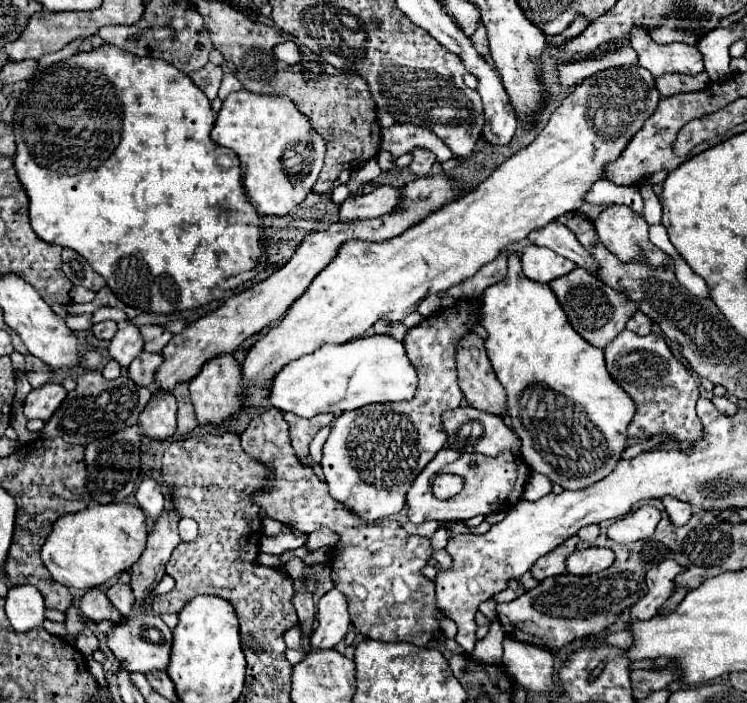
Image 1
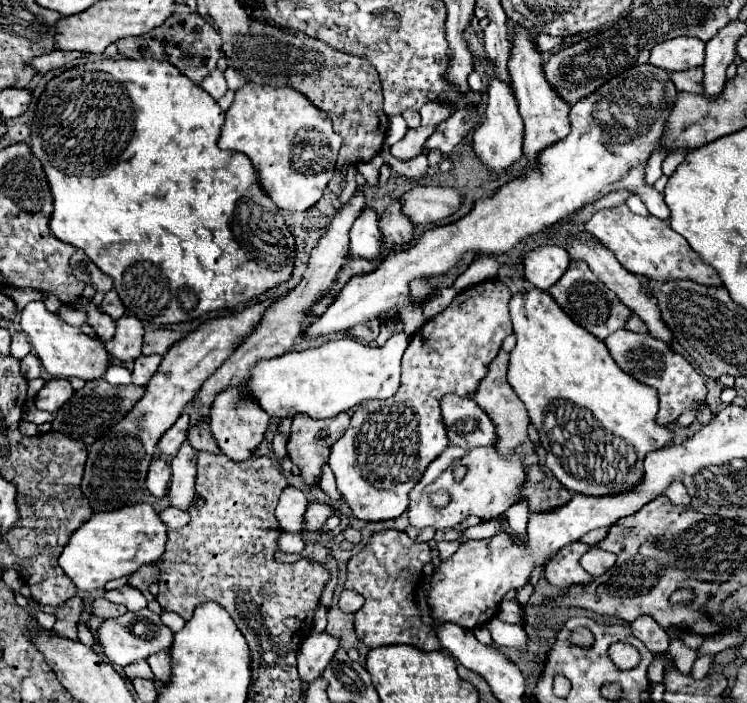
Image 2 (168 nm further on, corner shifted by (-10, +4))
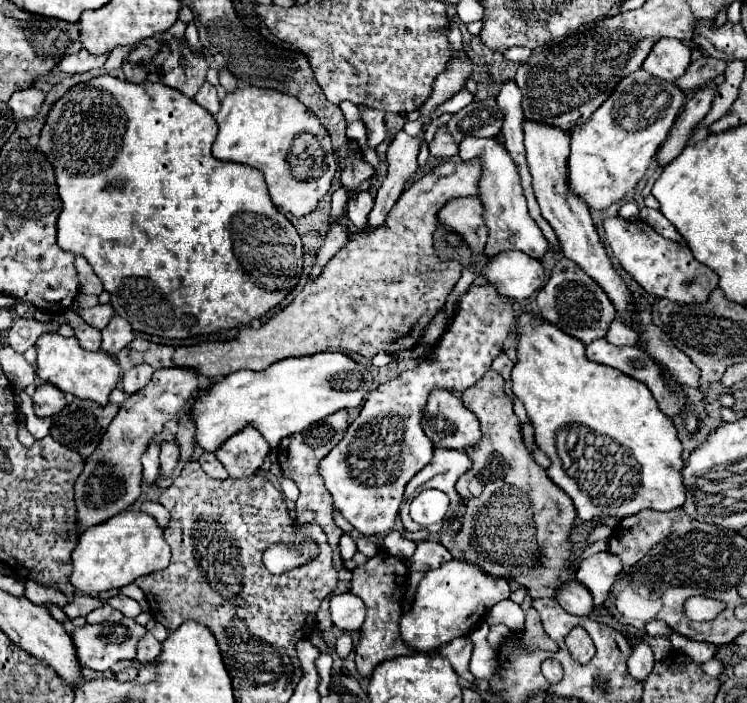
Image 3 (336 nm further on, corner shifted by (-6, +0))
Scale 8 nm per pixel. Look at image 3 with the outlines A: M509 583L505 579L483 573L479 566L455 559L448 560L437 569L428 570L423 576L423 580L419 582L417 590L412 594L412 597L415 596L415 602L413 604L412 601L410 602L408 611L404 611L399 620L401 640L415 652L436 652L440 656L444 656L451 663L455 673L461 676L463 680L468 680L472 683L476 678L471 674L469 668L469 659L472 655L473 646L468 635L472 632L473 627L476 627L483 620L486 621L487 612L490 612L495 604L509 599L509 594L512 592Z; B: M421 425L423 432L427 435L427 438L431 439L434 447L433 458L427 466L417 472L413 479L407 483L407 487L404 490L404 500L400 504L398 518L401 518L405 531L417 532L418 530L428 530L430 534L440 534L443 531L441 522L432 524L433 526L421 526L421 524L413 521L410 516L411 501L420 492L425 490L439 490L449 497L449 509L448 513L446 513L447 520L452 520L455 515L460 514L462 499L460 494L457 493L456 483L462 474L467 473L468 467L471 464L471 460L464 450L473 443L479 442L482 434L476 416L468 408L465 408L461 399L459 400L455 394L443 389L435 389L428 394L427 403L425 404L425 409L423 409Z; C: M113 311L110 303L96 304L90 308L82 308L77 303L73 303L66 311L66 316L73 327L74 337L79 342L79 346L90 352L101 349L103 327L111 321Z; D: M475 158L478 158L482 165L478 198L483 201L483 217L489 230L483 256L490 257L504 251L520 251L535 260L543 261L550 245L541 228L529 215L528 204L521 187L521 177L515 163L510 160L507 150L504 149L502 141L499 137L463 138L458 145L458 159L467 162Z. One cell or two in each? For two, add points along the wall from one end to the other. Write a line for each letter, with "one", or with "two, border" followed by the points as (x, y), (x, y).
A: two, border (467, 636), (460, 635), (455, 637), (434, 651)
B: two, border (434, 449), (444, 447), (463, 450)
C: two, border (69, 309), (87, 324), (100, 330)
D: one

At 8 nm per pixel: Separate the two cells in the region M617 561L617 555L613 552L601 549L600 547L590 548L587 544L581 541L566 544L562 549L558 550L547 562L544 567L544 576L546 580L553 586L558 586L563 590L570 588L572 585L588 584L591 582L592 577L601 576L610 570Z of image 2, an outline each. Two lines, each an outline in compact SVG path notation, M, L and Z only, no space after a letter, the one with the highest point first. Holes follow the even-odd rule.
M581 541L566 544L558 550L547 562L544 567L544 576L553 586L558 586L563 590L570 588L572 585L588 584L592 580L591 574L588 574L580 566L580 559L583 554L589 551L590 546L583 544Z
M600 547L589 548L580 559L580 566L592 577L601 576L610 570L617 561L617 555Z

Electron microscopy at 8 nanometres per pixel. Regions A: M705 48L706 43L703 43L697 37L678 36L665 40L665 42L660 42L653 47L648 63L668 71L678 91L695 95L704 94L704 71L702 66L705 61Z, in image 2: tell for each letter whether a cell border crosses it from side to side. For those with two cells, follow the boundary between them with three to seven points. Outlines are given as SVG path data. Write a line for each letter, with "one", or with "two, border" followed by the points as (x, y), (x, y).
A: two, border (701, 67), (697, 66), (669, 72)

